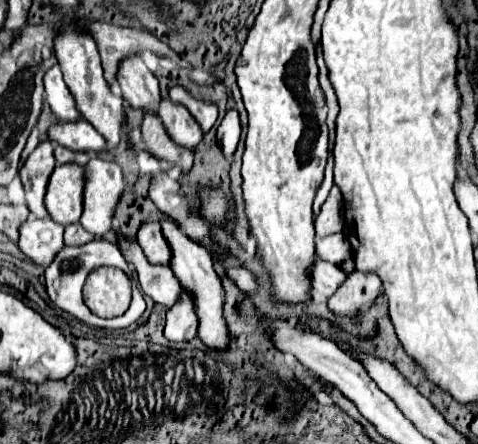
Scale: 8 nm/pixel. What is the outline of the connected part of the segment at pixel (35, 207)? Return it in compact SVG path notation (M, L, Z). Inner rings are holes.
M40 141L20 169L20 179L26 191L26 203L32 217L48 219L48 211L44 209L44 193L54 165L54 145L50 141Z

